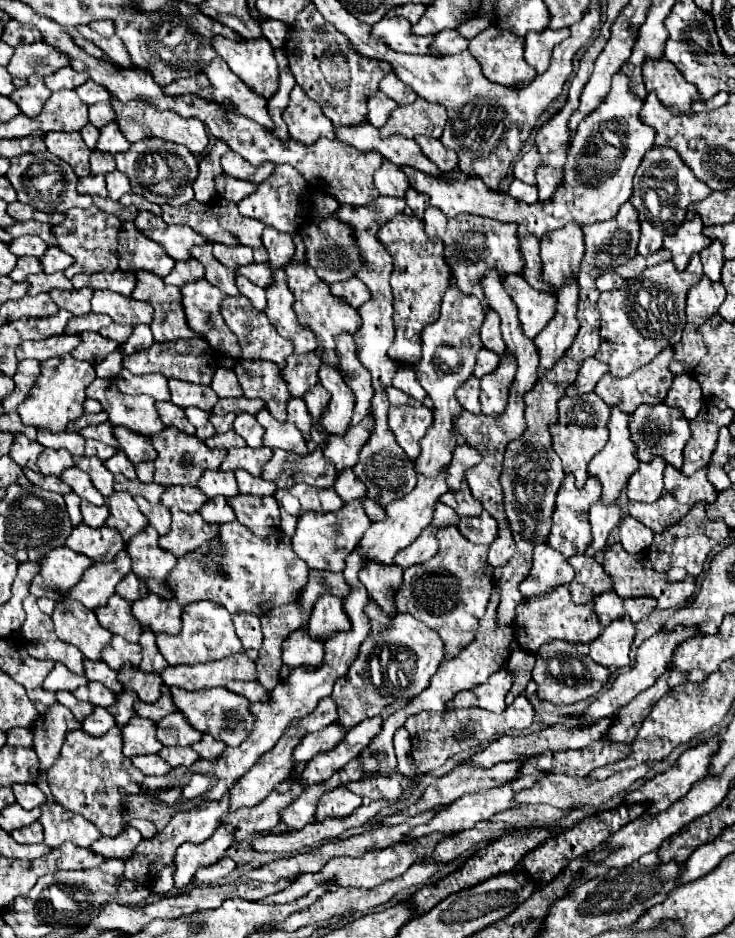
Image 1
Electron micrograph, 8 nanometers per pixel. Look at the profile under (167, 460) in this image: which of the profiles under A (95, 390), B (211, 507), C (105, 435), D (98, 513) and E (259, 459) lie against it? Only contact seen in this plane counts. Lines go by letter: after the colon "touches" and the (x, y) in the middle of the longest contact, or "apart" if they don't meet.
A: touches (158, 432)
B: apart
C: apart
D: apart
E: touches (222, 460)

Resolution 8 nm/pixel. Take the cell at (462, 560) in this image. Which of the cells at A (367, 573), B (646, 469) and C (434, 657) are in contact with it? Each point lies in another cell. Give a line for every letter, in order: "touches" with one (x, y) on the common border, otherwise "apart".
A: touches (397, 591)
B: apart
C: touches (430, 627)

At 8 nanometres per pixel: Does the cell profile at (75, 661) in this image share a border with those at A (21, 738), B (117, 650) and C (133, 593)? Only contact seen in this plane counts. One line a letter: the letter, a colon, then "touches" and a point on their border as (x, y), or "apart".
A: apart
B: apart
C: apart

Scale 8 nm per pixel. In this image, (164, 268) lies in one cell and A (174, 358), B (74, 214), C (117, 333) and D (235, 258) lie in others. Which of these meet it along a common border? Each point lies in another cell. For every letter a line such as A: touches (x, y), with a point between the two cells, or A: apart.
A: apart
B: touches (117, 245)
C: apart
D: apart

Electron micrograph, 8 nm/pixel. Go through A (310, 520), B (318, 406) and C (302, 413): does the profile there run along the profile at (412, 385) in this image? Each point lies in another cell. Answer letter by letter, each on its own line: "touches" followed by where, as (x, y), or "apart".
A: apart
B: apart
C: apart

